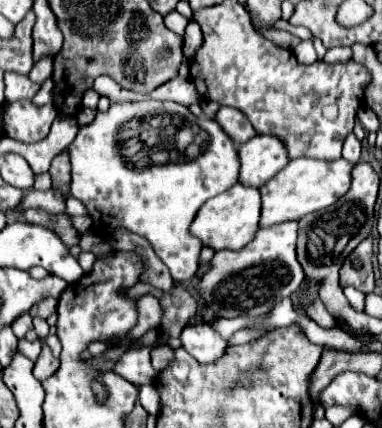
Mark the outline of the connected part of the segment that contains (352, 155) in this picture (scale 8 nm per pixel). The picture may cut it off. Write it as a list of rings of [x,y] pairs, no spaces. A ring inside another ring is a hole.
[[[350,133],[346,139],[344,139],[344,149],[342,149],[342,157],[350,163],[358,163],[360,159],[360,141],[356,139],[354,133]]]

